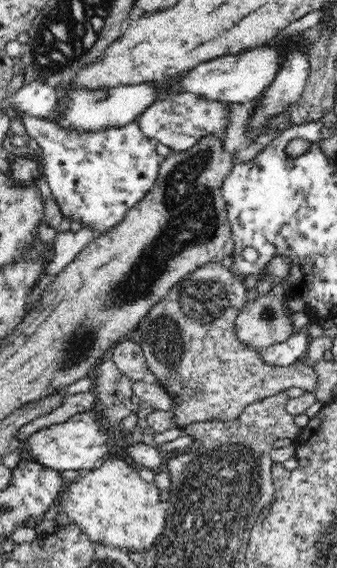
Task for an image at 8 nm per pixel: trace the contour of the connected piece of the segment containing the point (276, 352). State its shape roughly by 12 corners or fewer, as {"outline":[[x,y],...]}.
{"outline":[[294,331],[285,342],[260,352],[269,366],[287,367],[301,359],[309,337]]}

